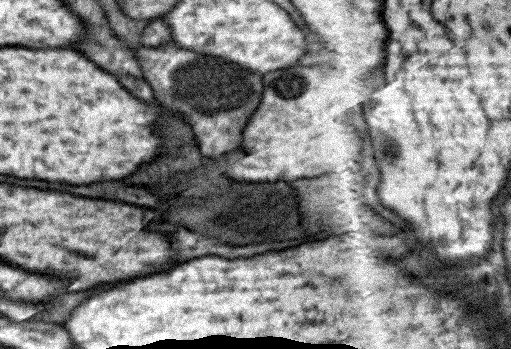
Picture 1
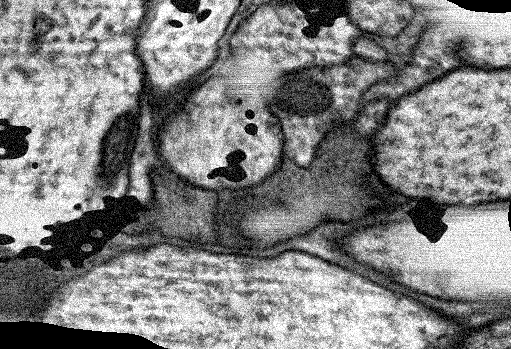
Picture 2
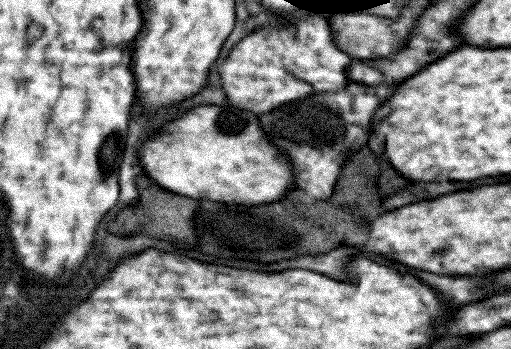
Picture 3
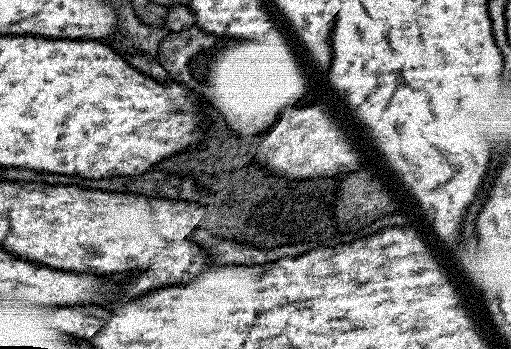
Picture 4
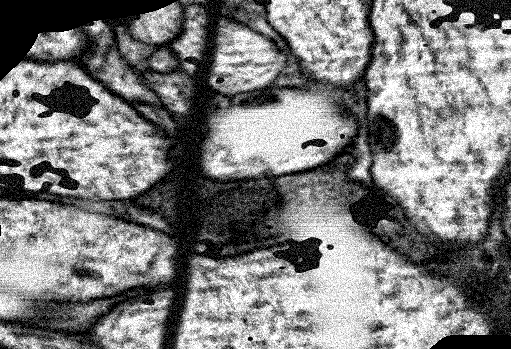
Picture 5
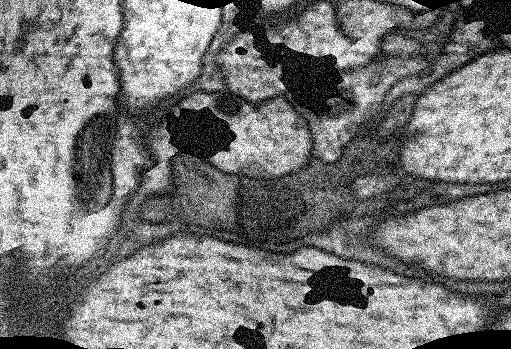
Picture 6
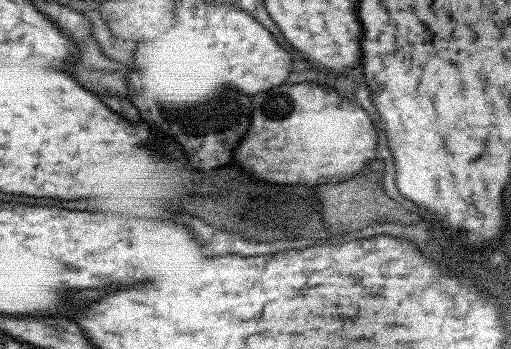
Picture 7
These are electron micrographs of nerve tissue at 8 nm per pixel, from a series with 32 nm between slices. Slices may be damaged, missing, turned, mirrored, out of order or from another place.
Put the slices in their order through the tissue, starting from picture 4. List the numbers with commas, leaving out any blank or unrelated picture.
4, 7, 1, 5, 3, 2, 6

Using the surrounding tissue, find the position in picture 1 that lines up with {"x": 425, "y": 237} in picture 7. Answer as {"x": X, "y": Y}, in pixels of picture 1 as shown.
{"x": 409, "y": 246}

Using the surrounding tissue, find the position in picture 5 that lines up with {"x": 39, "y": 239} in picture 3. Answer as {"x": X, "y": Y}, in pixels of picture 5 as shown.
{"x": 465, "y": 218}

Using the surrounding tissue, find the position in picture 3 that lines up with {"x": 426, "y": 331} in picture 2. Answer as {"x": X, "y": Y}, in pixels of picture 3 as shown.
{"x": 428, "y": 305}

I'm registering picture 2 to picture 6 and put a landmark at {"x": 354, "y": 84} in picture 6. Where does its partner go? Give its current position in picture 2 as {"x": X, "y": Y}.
{"x": 328, "y": 83}

